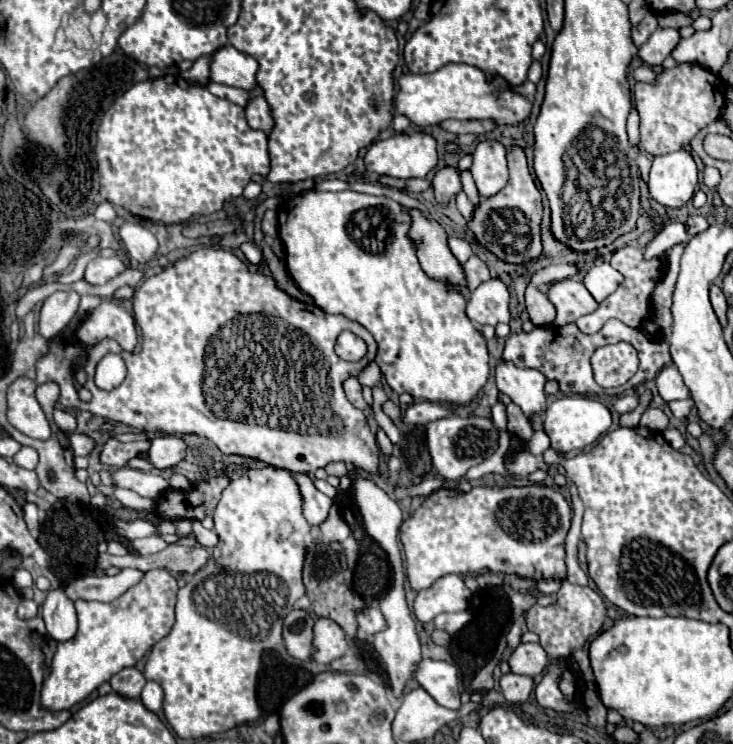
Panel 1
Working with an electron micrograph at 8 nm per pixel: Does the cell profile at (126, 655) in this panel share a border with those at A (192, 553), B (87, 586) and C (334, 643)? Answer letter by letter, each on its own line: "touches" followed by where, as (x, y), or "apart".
A: touches (166, 569)
B: touches (114, 598)
C: apart

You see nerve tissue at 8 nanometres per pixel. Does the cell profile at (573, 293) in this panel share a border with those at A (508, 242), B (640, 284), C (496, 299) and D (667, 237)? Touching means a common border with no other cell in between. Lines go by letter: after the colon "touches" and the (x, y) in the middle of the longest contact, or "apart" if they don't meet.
A: apart
B: touches (587, 313)
C: apart
D: apart

